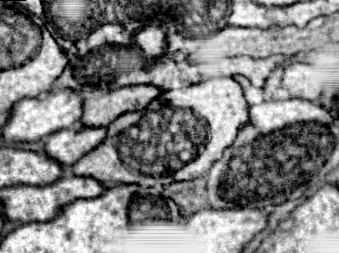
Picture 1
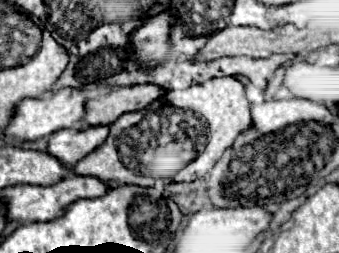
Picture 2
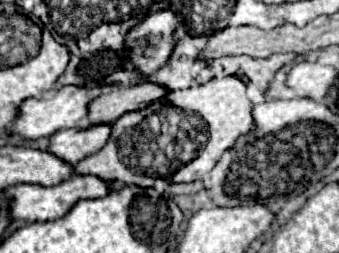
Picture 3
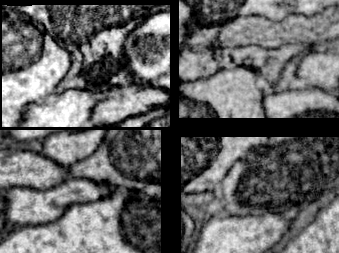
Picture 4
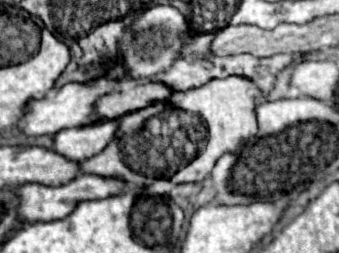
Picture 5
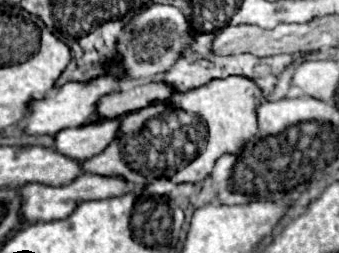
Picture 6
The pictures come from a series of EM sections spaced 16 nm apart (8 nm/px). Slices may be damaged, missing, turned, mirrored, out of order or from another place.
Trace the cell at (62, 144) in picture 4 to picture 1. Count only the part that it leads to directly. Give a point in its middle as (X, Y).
(65, 148)

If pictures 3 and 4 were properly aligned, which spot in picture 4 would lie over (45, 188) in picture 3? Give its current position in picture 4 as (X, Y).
(36, 191)

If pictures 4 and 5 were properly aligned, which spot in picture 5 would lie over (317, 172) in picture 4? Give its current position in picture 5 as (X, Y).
(306, 162)

